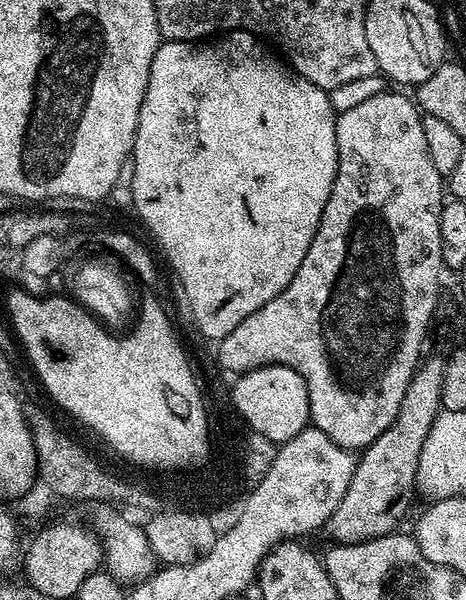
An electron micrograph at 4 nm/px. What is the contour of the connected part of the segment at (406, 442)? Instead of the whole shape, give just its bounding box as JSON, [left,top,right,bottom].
[326,358,445,543]

